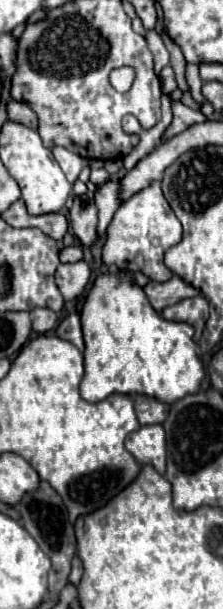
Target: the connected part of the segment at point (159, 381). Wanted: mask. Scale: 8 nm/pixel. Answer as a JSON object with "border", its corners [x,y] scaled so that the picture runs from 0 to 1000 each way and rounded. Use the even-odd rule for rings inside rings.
{"border":[[[525,445],[507,452],[435,455],[372,501],[363,534],[381,553],[381,619],[363,626],[363,652],[381,658],[435,662],[507,645],[632,645],[767,665],[821,655],[830,649],[901,642],[919,606],[883,583],[883,567],[865,560],[874,540],[839,530],[740,527],[731,521],[713,521],[713,514],[668,501],[641,475],[596,468],[596,452],[578,445]]]}

